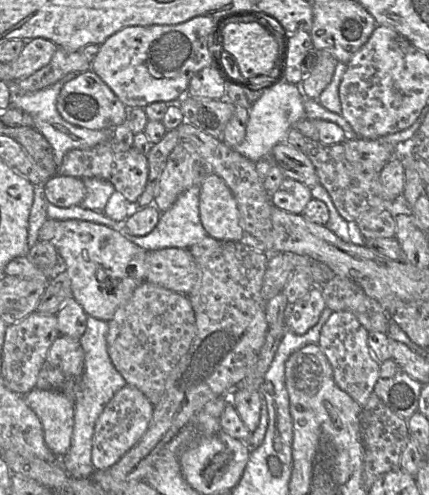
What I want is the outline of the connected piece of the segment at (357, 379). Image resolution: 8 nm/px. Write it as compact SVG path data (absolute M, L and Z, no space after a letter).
M337 311L323 325L318 343L332 366L338 387L362 407L372 394L380 372L380 363L368 345L368 332L353 313Z

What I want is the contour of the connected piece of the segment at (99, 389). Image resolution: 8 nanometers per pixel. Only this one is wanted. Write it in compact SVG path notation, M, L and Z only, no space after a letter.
M88 316L86 330L79 340L84 351L84 372L75 401L71 447L68 453L60 459L60 465L66 473L78 479L91 477L94 473L92 444L96 421L113 396L127 385L124 377L116 370L109 356L107 332L108 323L106 321Z

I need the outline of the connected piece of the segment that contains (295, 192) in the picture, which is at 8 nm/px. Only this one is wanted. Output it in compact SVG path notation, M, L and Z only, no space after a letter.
M286 177L278 189L271 193L271 202L274 206L294 214L302 214L312 198L311 188Z

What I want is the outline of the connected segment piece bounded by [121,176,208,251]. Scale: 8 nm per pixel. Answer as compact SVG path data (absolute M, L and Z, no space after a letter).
M205 176L198 180L193 186L181 193L174 204L161 213L160 219L155 228L145 236L133 236L124 231L124 237L130 242L138 245L146 251L159 250L164 248L189 249L208 236L200 220L200 186Z

